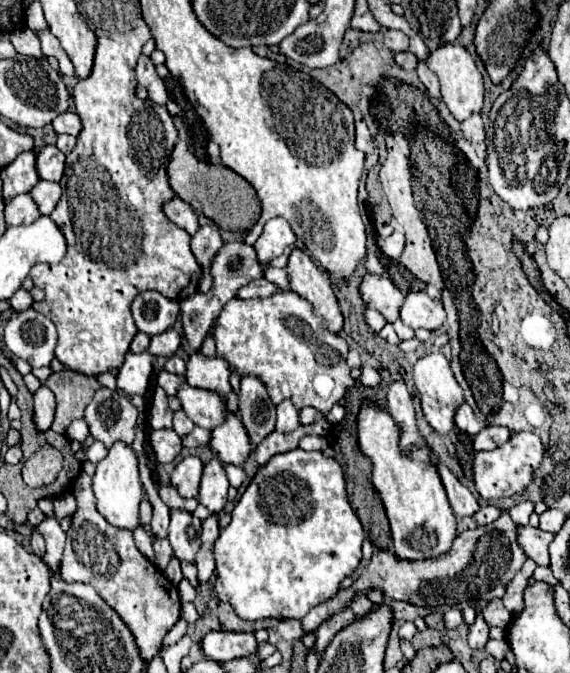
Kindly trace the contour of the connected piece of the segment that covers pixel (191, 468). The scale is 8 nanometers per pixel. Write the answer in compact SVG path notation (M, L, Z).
M185 456L171 474L171 484L183 498L197 498L203 474L203 462L197 456Z

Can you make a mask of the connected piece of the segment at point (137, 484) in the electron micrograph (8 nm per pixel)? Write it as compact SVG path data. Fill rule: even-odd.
M115 442L105 460L97 464L97 472L93 476L93 494L97 500L97 510L105 520L117 528L133 530L139 524L139 505L143 499L144 489L137 470L137 456L131 446L123 442Z

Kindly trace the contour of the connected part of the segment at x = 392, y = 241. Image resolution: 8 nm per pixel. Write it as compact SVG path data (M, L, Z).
M395 230L389 238L385 240L379 240L379 248L385 256L389 256L391 260L397 260L403 252L403 244L405 244L405 238L403 238L403 232L401 230Z

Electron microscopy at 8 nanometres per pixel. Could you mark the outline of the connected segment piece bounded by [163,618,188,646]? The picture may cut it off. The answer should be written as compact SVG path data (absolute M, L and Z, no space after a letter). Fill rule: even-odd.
M182 618L175 624L175 626L171 629L169 634L165 636L165 640L163 640L163 644L167 646L167 644L175 644L175 642L179 642L181 638L186 634L188 630L188 624Z

